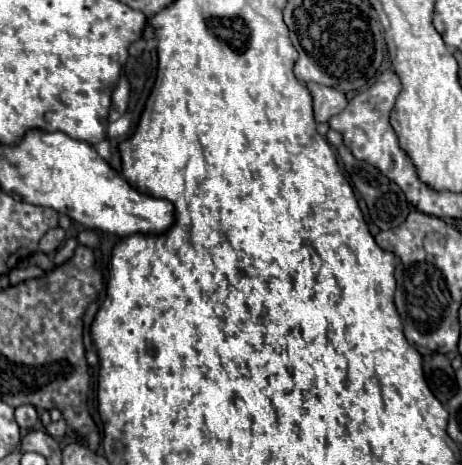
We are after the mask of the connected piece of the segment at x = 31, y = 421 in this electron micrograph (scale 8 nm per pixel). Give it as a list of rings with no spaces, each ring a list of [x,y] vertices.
[[[20,405],[20,407],[16,407],[16,421],[20,427],[32,429],[38,421],[38,413],[32,405]]]

